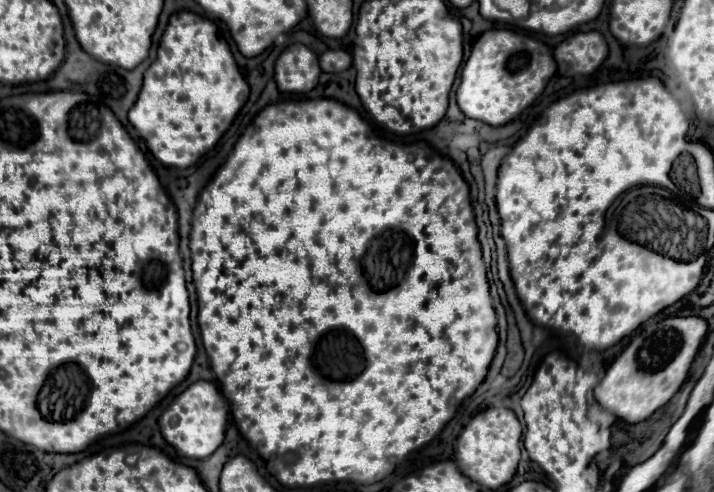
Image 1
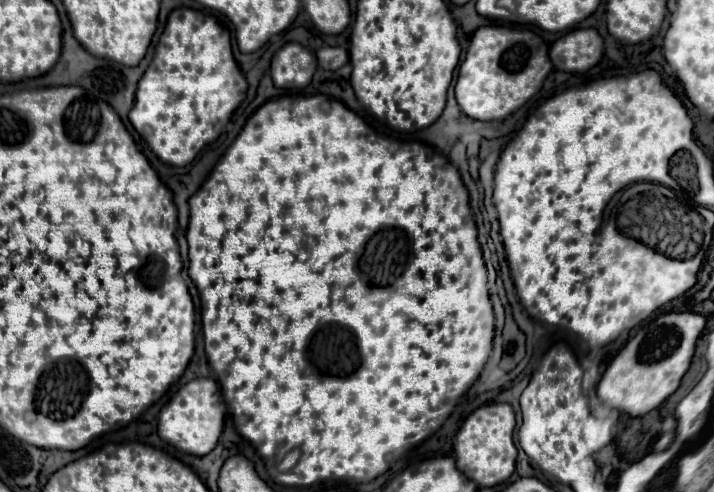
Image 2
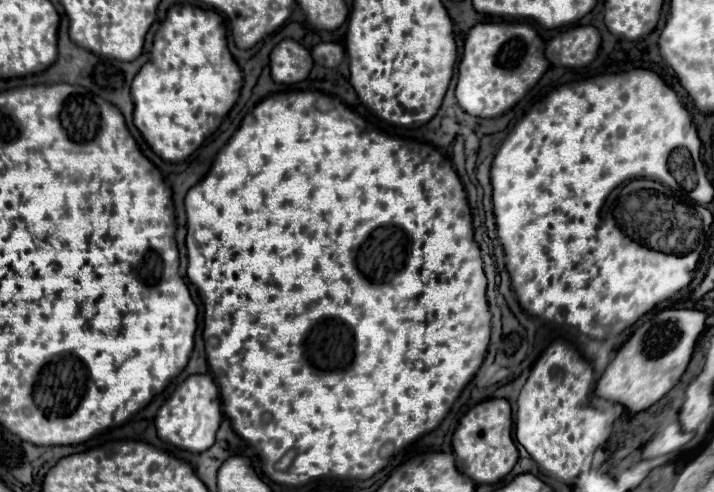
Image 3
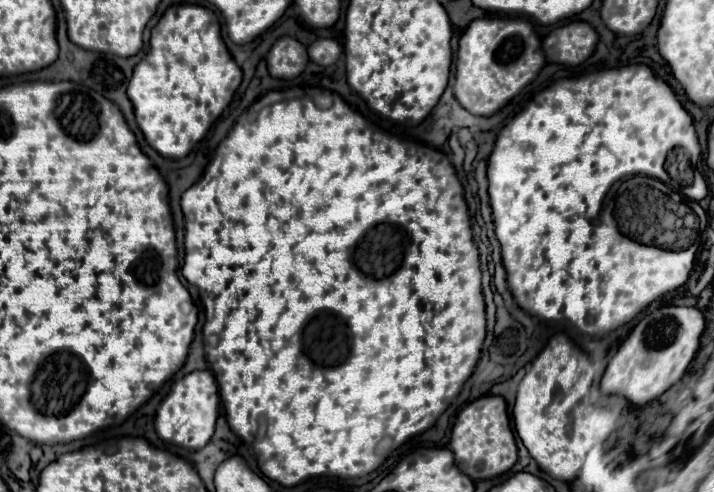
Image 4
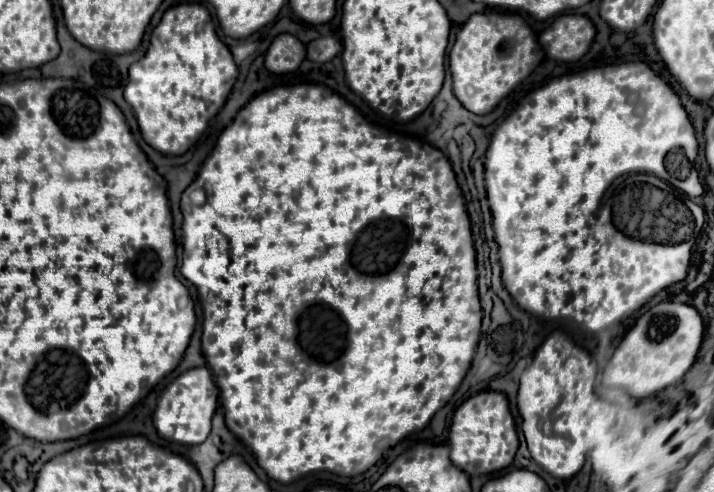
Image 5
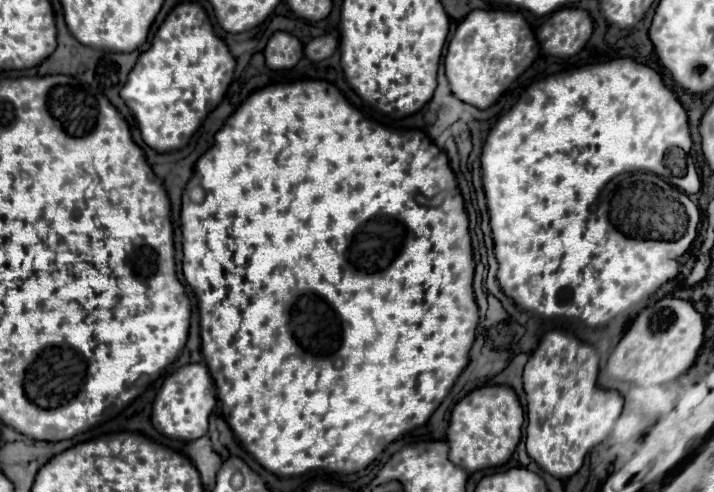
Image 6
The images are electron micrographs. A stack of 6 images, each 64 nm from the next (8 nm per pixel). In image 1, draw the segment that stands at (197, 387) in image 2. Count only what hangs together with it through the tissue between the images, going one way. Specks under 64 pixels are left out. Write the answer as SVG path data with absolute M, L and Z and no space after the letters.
M194 382L188 386L170 408L166 408L158 420L162 436L168 444L174 446L178 456L186 458L208 458L224 440L224 428L226 428L226 414L228 414L228 402L224 396L216 390L212 382Z

